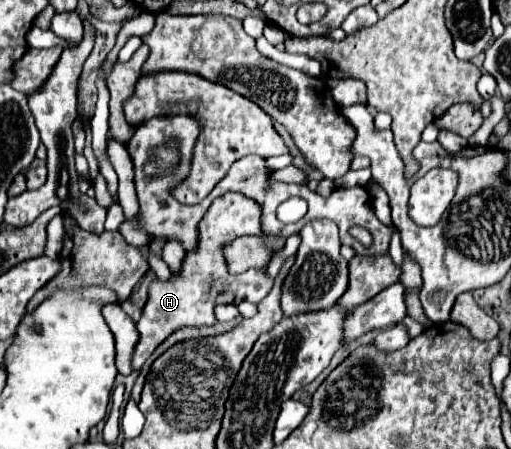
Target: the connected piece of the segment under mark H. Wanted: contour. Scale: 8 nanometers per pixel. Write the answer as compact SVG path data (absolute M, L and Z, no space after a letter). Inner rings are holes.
M227 192L213 200L211 208L199 222L199 244L195 252L187 252L183 258L183 268L179 274L171 272L169 280L153 280L149 286L149 298L145 302L143 314L137 322L137 330L141 334L139 344L133 352L133 370L141 370L145 360L153 354L153 350L165 342L175 330L185 326L213 326L215 306L217 304L239 304L243 300L261 302L273 286L273 278L267 274L267 266L249 268L241 274L231 274L227 268L227 260L223 256L223 248L241 236L229 234L231 230L239 232L257 232L261 230L261 206L257 200L247 198L241 192Z

